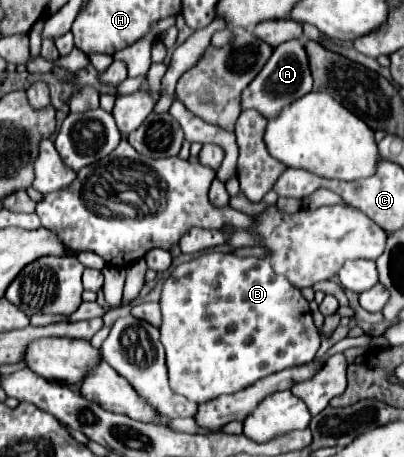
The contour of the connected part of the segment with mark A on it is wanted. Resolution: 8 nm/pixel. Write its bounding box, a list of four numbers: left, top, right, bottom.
[242,39,312,119]

